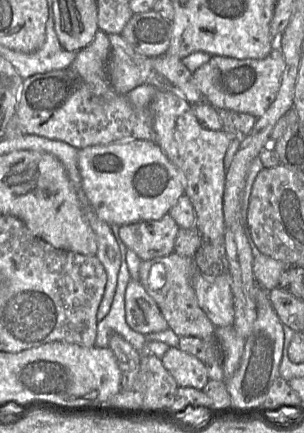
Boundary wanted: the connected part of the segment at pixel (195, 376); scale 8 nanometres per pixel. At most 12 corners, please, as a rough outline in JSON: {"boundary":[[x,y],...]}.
{"boundary":[[177,347],[161,361],[179,387],[202,390],[206,364]]}

